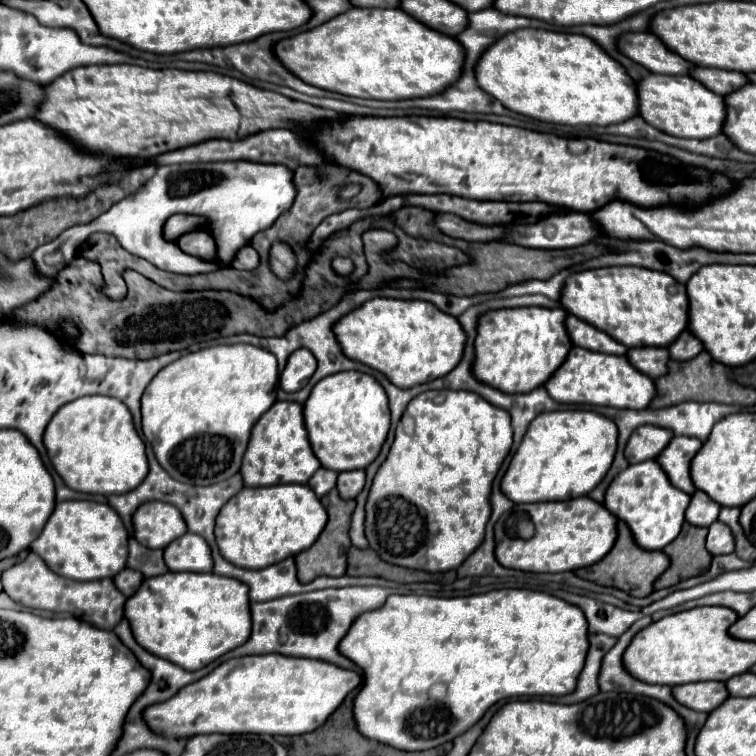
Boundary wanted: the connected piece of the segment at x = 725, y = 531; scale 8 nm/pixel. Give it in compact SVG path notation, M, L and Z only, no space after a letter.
M714 522L708 528L708 538L706 538L706 548L710 554L730 554L734 552L734 536L730 532L730 528L722 522Z

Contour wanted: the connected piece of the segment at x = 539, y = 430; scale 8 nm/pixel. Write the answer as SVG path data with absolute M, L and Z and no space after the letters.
M590 410L544 412L530 422L522 444L502 478L502 492L512 502L550 502L586 496L606 476L616 452L616 424Z

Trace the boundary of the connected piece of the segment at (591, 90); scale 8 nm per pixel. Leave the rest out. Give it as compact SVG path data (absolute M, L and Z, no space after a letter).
M542 28L508 32L504 40L496 40L496 44L480 56L476 80L480 80L480 86L484 86L494 100L500 100L504 108L542 122L608 126L638 114L634 80L594 40L582 34Z

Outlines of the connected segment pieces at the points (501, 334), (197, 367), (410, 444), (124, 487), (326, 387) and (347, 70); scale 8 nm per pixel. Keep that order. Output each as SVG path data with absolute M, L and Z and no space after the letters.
M508 308L490 310L480 318L476 336L474 376L506 394L524 394L540 388L558 370L572 348L564 328L568 312L562 308Z
M222 344L204 348L174 360L152 378L148 392L142 396L142 432L152 444L156 460L174 480L196 486L216 484L228 480L240 470L252 426L276 402L276 388L278 362L272 352L252 344Z
M446 388L418 394L406 406L406 414L414 418L414 434L406 434L402 424L396 428L394 444L368 494L364 532L370 548L384 562L431 573L448 572L458 568L484 540L484 528L492 512L488 500L492 480L512 446L510 414L474 392Z
M84 396L64 404L44 430L44 446L68 488L86 494L124 494L148 474L144 442L134 430L128 408L110 396Z
M364 372L332 374L320 380L304 402L304 424L314 456L324 468L336 472L366 468L378 456L390 428L386 392Z
M354 8L328 24L280 40L274 52L306 84L376 100L434 96L458 80L464 62L464 48L452 36L424 26L400 8Z

